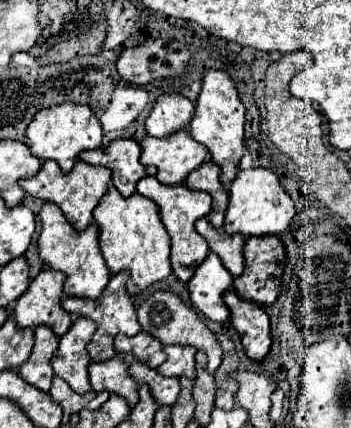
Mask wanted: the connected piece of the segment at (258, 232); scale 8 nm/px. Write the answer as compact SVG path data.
M249 168L239 170L231 188L229 188L229 206L225 210L225 232L243 234L243 236L265 236L281 234L287 230L295 216L293 200L279 182L279 176L267 168Z

